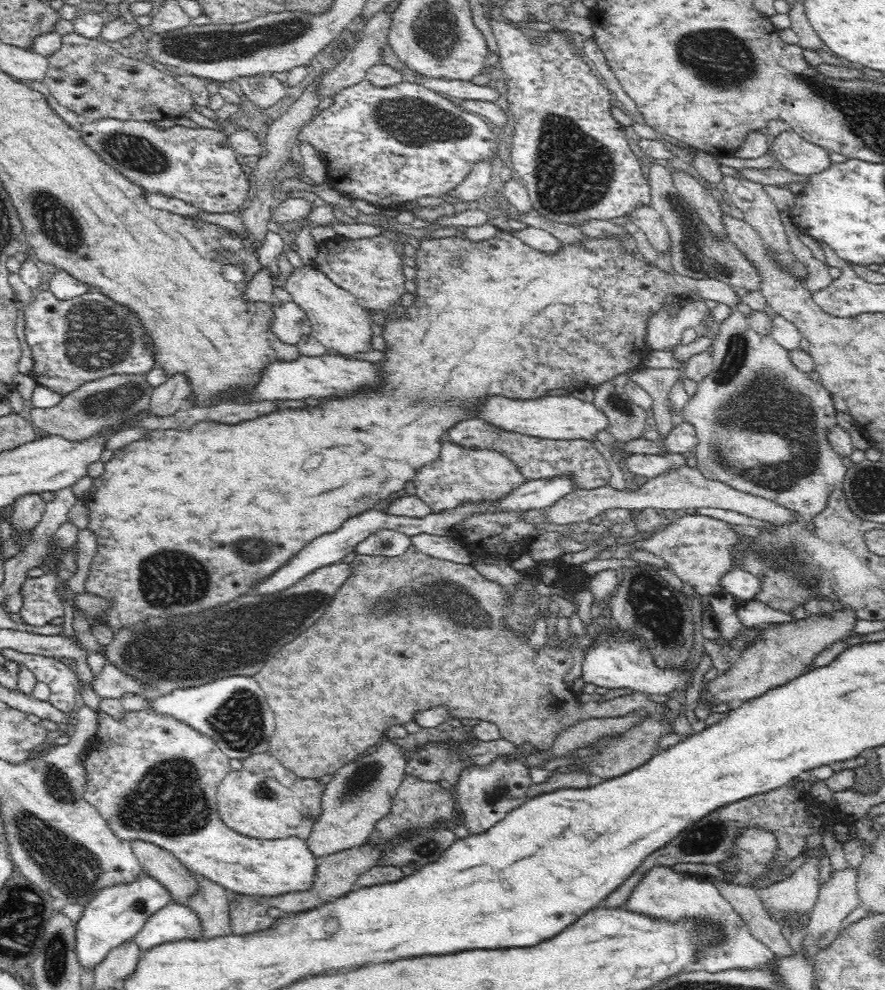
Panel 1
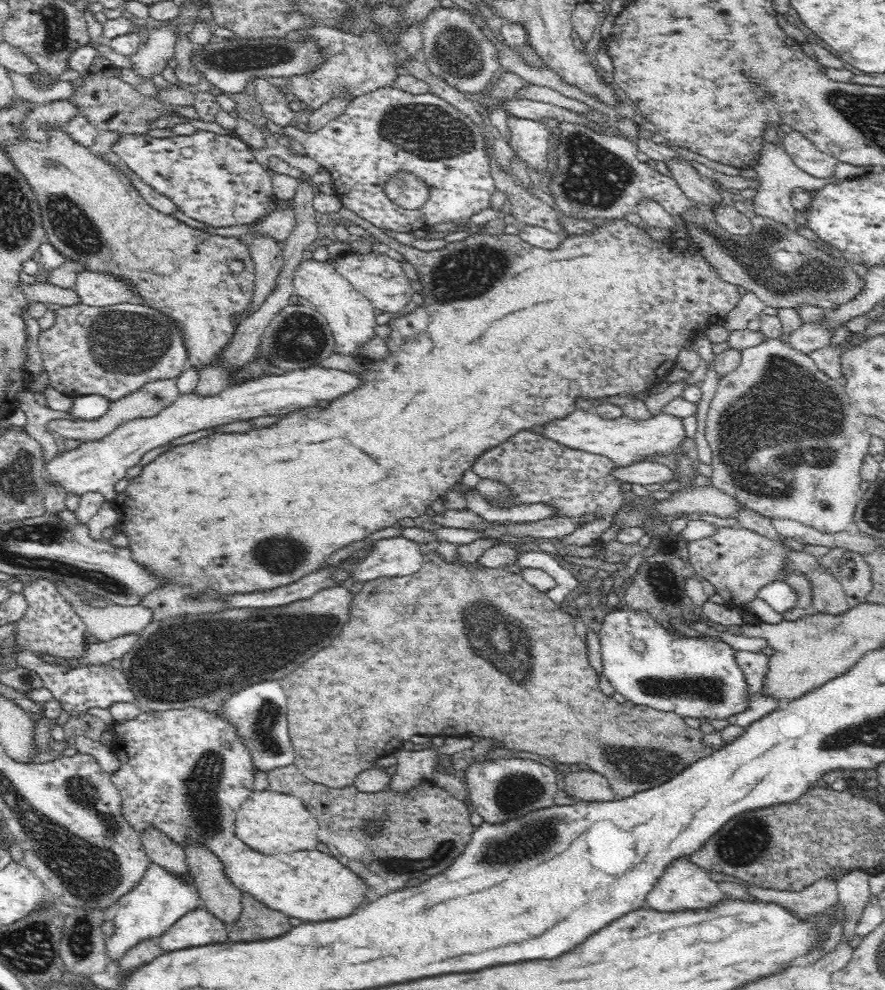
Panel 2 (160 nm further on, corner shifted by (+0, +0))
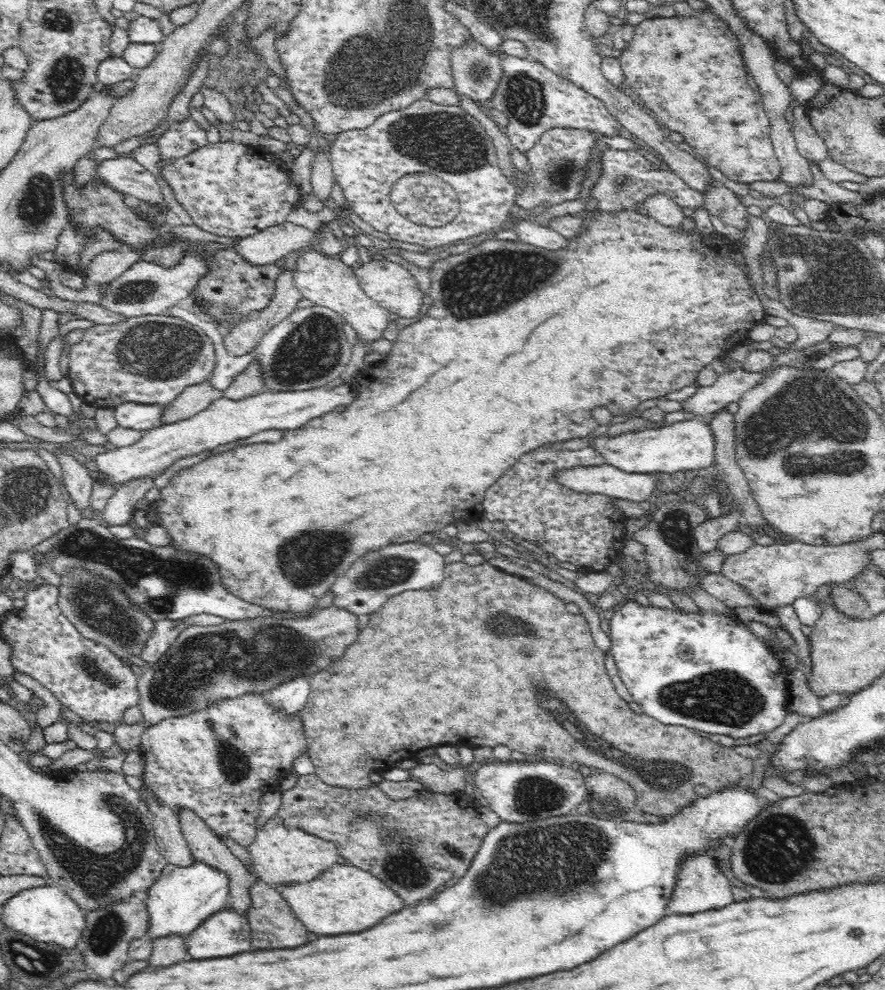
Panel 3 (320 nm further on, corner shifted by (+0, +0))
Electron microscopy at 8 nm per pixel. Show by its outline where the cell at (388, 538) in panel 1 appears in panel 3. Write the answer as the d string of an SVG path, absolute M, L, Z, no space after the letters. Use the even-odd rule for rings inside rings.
M419 541L386 545L354 562L352 568L334 582L330 590L334 594L334 605L358 618L378 612L384 602L399 593L412 589L434 589L439 581L445 580L446 564L444 556Z

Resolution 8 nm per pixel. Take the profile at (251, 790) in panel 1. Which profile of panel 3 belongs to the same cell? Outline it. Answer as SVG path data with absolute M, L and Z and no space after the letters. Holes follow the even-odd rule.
M278 814L270 818L264 828L256 830L256 841L247 849L250 851L253 866L256 866L256 875L280 894L290 885L309 883L321 877L334 865L348 865L345 858L340 863L343 856L334 843L310 835L302 829L292 829L284 825L284 821L278 821Z

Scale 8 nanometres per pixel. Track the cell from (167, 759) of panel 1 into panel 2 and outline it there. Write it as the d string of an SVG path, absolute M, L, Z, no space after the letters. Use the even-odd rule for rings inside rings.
M197 706L157 711L142 710L136 718L123 722L115 721L108 729L112 731L113 736L110 747L120 762L108 778L121 798L120 816L132 830L141 833L148 828L155 828L184 848L187 846L185 838L195 835L197 844L219 861L219 870L234 888L290 918L319 921L343 917L367 900L365 894L369 892L368 886L361 881L359 875L342 866L329 854L318 849L263 853L250 848L236 836L234 810L254 789L255 773L258 769L252 767L247 750L238 742L233 728L220 720L214 712L206 712L205 708ZM198 740L202 744L208 744L206 752L193 753L192 750L198 748Z

